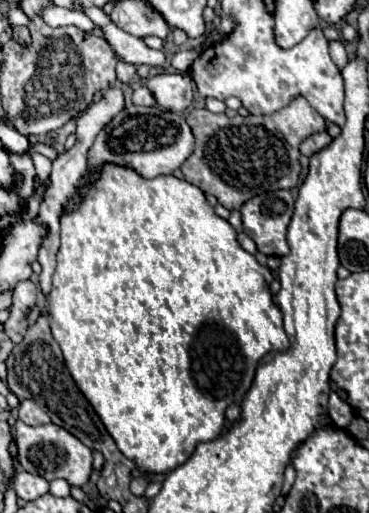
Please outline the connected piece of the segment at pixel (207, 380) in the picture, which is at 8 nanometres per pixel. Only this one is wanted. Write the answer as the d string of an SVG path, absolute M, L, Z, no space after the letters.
M102 163L98 167L98 173L100 173L98 179L78 189L78 193L82 195L80 205L74 211L64 211L64 215L60 217L62 235L60 235L60 251L56 255L58 265L52 279L52 291L48 295L50 329L56 343L62 349L70 375L74 377L84 397L92 403L92 407L100 415L108 433L114 437L118 449L146 473L168 473L178 465L182 465L192 455L198 443L212 441L220 435L224 427L224 411L230 403L242 401L244 393L248 391L254 379L256 363L268 351L288 349L288 337L282 327L280 309L272 303L270 283L268 283L268 279L272 279L270 269L262 267L254 259L254 255L242 249L238 233L226 219L216 215L214 207L208 203L202 189L174 175L144 179L134 169L116 163Z

